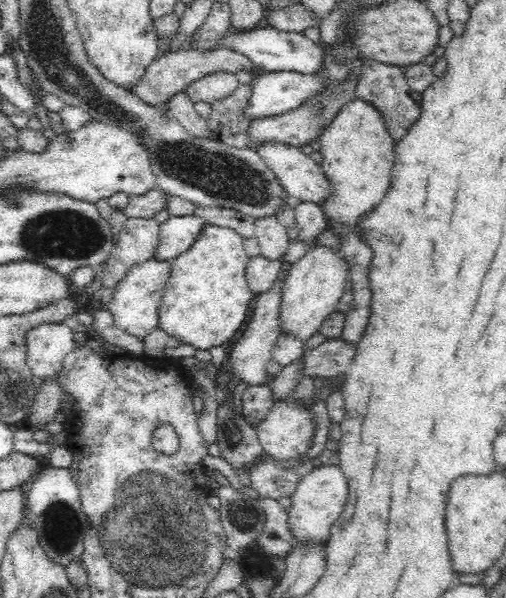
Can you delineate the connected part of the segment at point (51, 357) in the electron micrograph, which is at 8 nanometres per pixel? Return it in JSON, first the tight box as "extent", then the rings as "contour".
{"extent":[25,324,73,378],"contour":[[[41,324],[31,328],[25,337],[26,363],[37,378],[57,375],[65,355],[73,350],[71,328],[64,324]]]}

